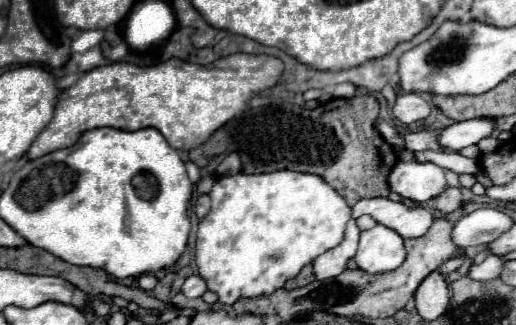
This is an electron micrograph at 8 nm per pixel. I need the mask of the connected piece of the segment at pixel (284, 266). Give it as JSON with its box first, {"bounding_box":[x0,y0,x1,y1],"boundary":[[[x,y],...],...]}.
{"bounding_box":[197,171,351,305],"boundary":[[[275,171],[269,175],[225,175],[215,181],[209,197],[211,211],[201,219],[197,231],[197,269],[207,281],[209,291],[215,291],[219,301],[225,305],[233,305],[241,297],[267,295],[283,287],[287,279],[297,277],[301,267],[315,261],[315,257],[327,249],[339,245],[345,225],[351,219],[351,207],[345,199],[319,175],[309,173]]]}

